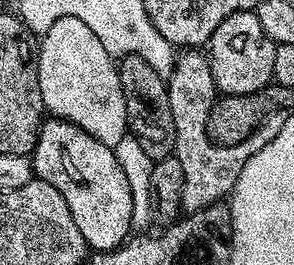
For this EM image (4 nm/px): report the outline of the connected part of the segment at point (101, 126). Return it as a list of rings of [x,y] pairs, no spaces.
[[[57,18],[57,22],[53,22],[53,26],[42,33],[37,44],[37,74],[43,107],[54,119],[67,120],[73,126],[81,126],[85,134],[93,134],[97,142],[105,142],[105,146],[113,149],[123,136],[128,135],[125,94],[116,61],[105,50],[105,46],[101,46],[101,38],[97,38],[97,34],[93,34],[93,30],[89,30],[81,18]]]

